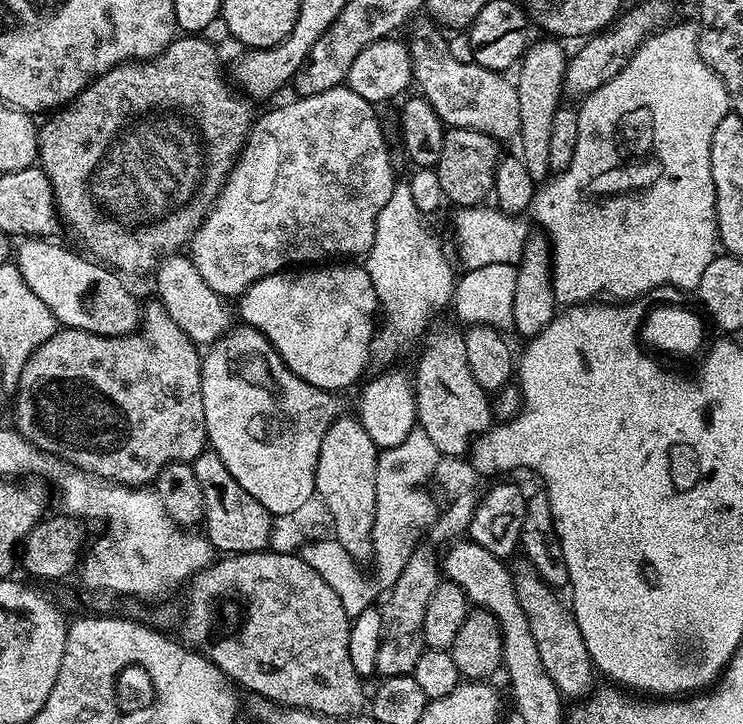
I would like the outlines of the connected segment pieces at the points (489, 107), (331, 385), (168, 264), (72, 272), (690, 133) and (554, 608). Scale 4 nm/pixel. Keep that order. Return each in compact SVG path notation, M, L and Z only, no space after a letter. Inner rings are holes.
M417 19L415 21L417 24L411 25L411 28L413 27L412 36L416 40L407 41L408 53L412 55L414 84L415 87L420 87L417 88L419 95L428 99L434 106L440 121L448 128L478 130L482 134L493 136L498 142L513 139L519 130L518 94L515 83L511 79L508 81L504 72L491 72L489 68L483 68L481 64L475 62L471 64L458 62L458 58L454 58L454 54L450 54L448 36L431 19L423 19Z
M332 262L327 266L308 266L303 270L285 270L283 272L275 272L266 278L262 278L258 282L251 284L245 292L241 292L238 297L240 303L240 312L238 308L238 316L240 316L245 325L250 328L257 328L265 338L274 346L274 350L282 358L282 362L286 362L286 366L290 370L294 370L294 374L298 374L298 378L302 378L306 382L310 382L310 386L318 386L326 389L327 392L333 394L339 393L339 388L348 388L360 375L364 372L368 360L373 359L372 355L372 337L378 331L378 305L376 303L376 295L374 294L374 282L370 282L370 274L356 262Z
M173 254L164 256L154 269L156 276L156 292L159 302L166 306L170 318L182 326L182 330L198 346L211 346L233 327L234 312L227 308L225 297L217 294L206 284L202 274L198 274L198 266L194 266L191 255Z
M48 238L21 239L14 252L14 263L34 294L50 306L57 325L103 336L124 336L135 331L142 304L132 297L131 290L120 281L123 279L87 255L52 242Z
M656 38L651 42L644 44L634 54L634 58L630 58L630 62L625 68L618 73L614 78L610 78L610 82L606 82L606 86L598 86L598 90L594 90L588 96L583 97L581 107L577 111L578 120L578 142L574 149L574 156L570 159L570 164L564 171L557 171L547 182L541 183L536 190L536 196L532 200L532 207L530 215L541 224L543 234L548 237L552 247L552 278L553 278L553 292L556 295L557 305L571 306L573 304L583 304L585 302L595 301L597 298L604 297L612 302L632 302L643 292L648 294L655 293L656 289L665 286L671 286L677 290L683 288L692 288L692 290L699 289L700 279L702 274L706 274L706 266L710 266L712 259L718 254L718 237L717 237L717 222L716 222L716 202L715 202L715 188L714 179L711 178L710 166L710 146L711 138L714 135L714 130L717 129L718 122L720 122L726 113L726 93L724 91L724 84L718 78L718 74L710 67L706 66L704 59L700 57L700 51L696 45L695 39L688 38L688 40L660 40L664 38Z
M533 571L517 573L514 582L519 605L530 622L531 634L546 674L563 697L570 700L587 697L593 689L596 671L571 609L565 603L563 605L557 597L559 595Z

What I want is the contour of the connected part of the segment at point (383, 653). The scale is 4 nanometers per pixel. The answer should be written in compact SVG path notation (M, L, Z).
M423 546L413 549L406 566L403 567L394 586L388 590L379 607L381 627L378 654L376 654L377 675L381 677L411 675L424 649L421 630L426 603L429 602L430 595L437 589L441 580L439 557Z

